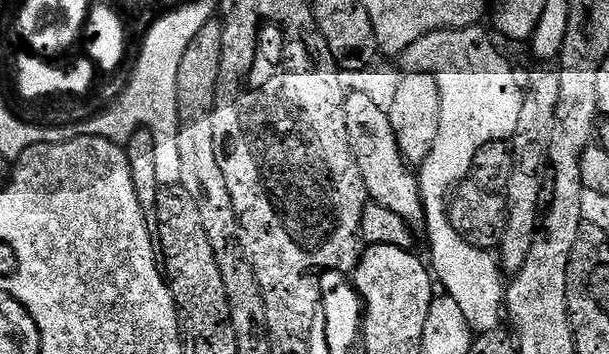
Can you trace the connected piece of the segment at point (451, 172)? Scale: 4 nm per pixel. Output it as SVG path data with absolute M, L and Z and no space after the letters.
M482 27L439 29L437 33L429 33L427 37L412 43L412 47L401 54L400 61L407 65L405 68L409 72L433 73L440 87L440 135L436 139L436 147L428 151L428 159L417 170L422 206L426 212L424 234L430 240L429 260L432 262L433 276L441 288L442 285L446 288L445 296L452 302L453 308L464 315L475 334L493 333L501 326L498 324L504 321L504 273L499 258L493 252L472 247L472 243L465 241L455 231L450 222L448 202L454 190L470 177L476 151L480 151L484 143L513 138L520 119L520 107L524 107L524 91L517 85L519 74L498 54L497 47L490 42L489 35Z

